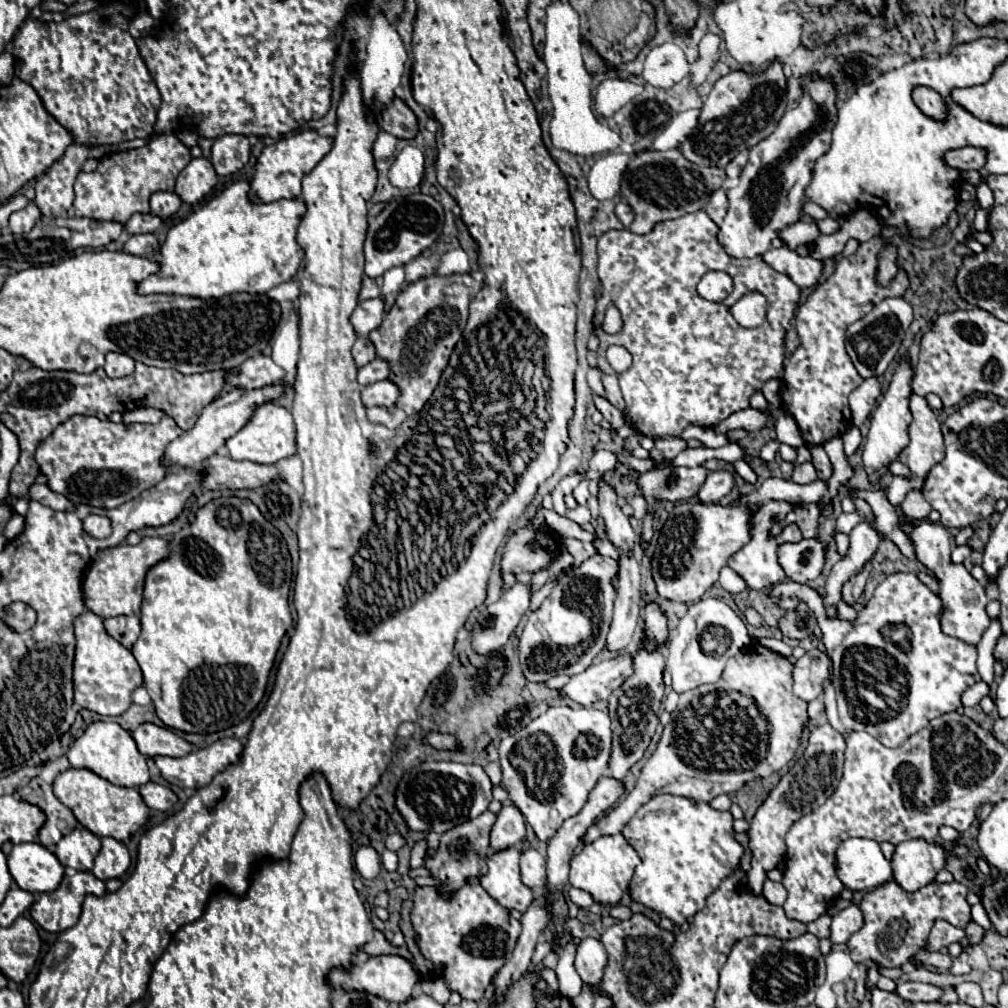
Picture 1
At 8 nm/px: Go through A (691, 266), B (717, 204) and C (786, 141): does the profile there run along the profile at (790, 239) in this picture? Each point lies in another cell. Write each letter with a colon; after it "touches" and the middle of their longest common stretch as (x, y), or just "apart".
A: apart
B: apart
C: touches (785, 227)

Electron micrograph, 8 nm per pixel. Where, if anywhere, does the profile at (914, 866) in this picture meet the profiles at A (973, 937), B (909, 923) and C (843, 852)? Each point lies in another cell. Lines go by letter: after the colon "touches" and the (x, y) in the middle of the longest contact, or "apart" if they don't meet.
A: apart
B: touches (910, 892)
C: touches (891, 869)

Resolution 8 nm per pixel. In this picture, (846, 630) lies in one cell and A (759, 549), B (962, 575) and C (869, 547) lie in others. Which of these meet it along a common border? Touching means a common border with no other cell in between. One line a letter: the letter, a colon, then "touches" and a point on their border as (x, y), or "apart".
A: touches (777, 583)
B: touches (948, 634)
C: touches (826, 608)

